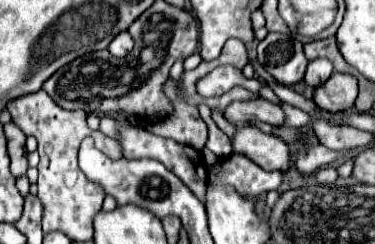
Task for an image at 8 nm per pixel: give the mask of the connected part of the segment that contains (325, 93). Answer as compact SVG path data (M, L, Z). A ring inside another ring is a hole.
M335 72L331 80L313 90L313 102L327 112L349 110L353 108L355 98L357 98L357 80L351 74Z

